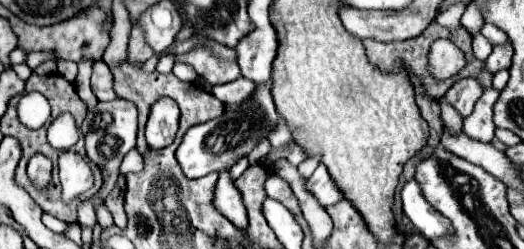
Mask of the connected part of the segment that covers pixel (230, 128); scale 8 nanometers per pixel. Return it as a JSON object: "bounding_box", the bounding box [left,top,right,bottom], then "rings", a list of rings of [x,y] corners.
{"bounding_box":[176,81,278,179],"rings":[[[266,81],[256,87],[254,99],[248,99],[246,107],[242,105],[242,109],[236,109],[236,111],[226,109],[222,117],[194,125],[190,131],[186,131],[182,143],[176,151],[176,159],[178,159],[184,175],[190,179],[204,177],[212,171],[218,171],[218,173],[228,171],[240,157],[246,157],[260,139],[266,139],[268,133],[274,131],[276,125],[278,125],[278,113],[272,103],[270,81]]]}

